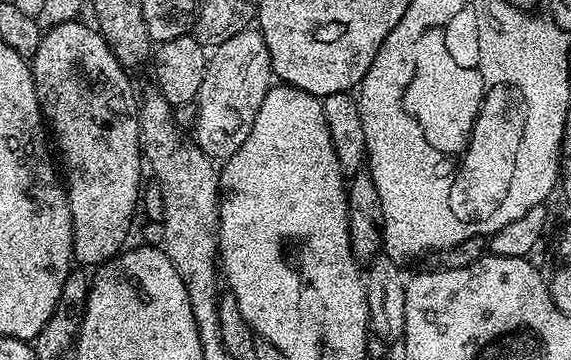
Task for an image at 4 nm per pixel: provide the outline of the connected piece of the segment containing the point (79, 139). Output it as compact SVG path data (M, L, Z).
M72 21L62 23L56 27L48 27L44 30L43 40L37 49L37 53L30 60L31 72L35 78L35 88L39 98L39 110L43 113L43 118L49 124L53 132L53 143L59 146L59 151L63 154L63 163L67 166L67 175L65 171L65 190L69 209L71 210L71 224L73 225L73 249L75 250L73 259L76 264L98 265L106 263L114 255L119 254L123 243L127 239L127 230L131 227L131 218L137 215L137 204L141 199L141 182L139 183L139 163L141 167L141 144L139 141L139 104L137 102L137 91L131 88L131 79L128 72L117 61L117 57L112 53L111 47L105 42L102 35L94 26L86 27L83 21Z

